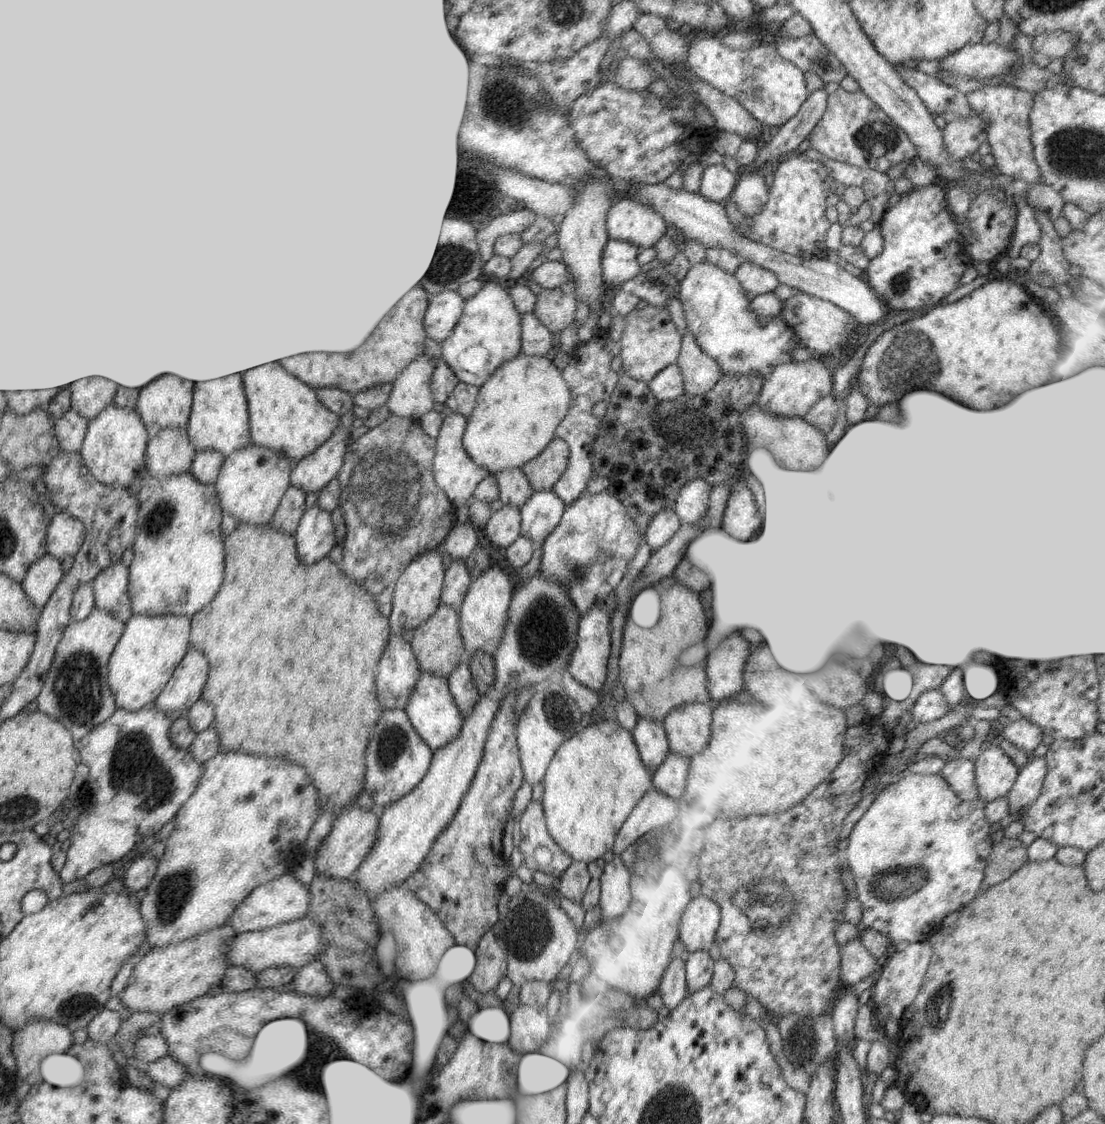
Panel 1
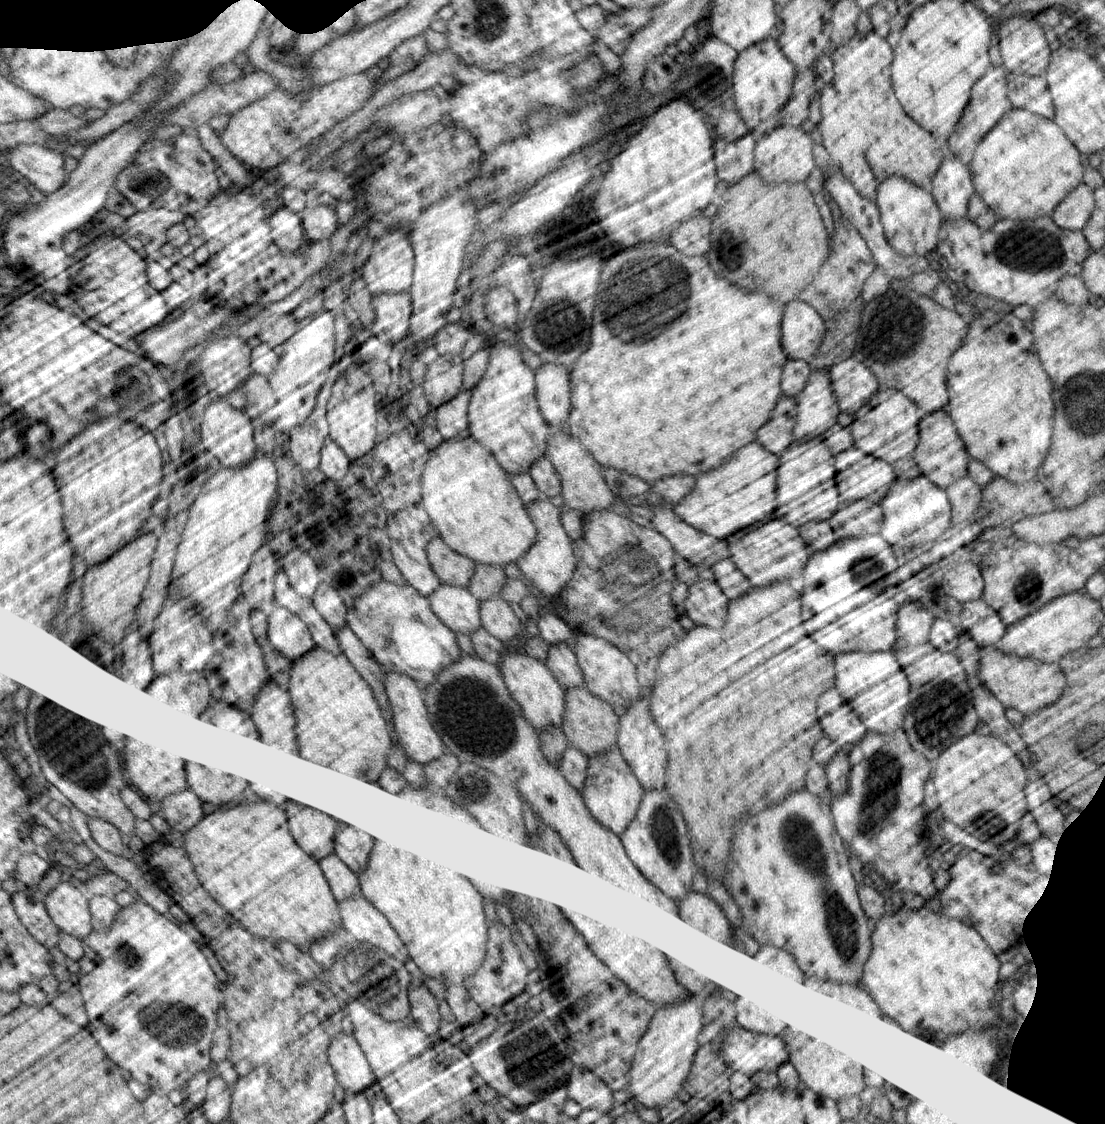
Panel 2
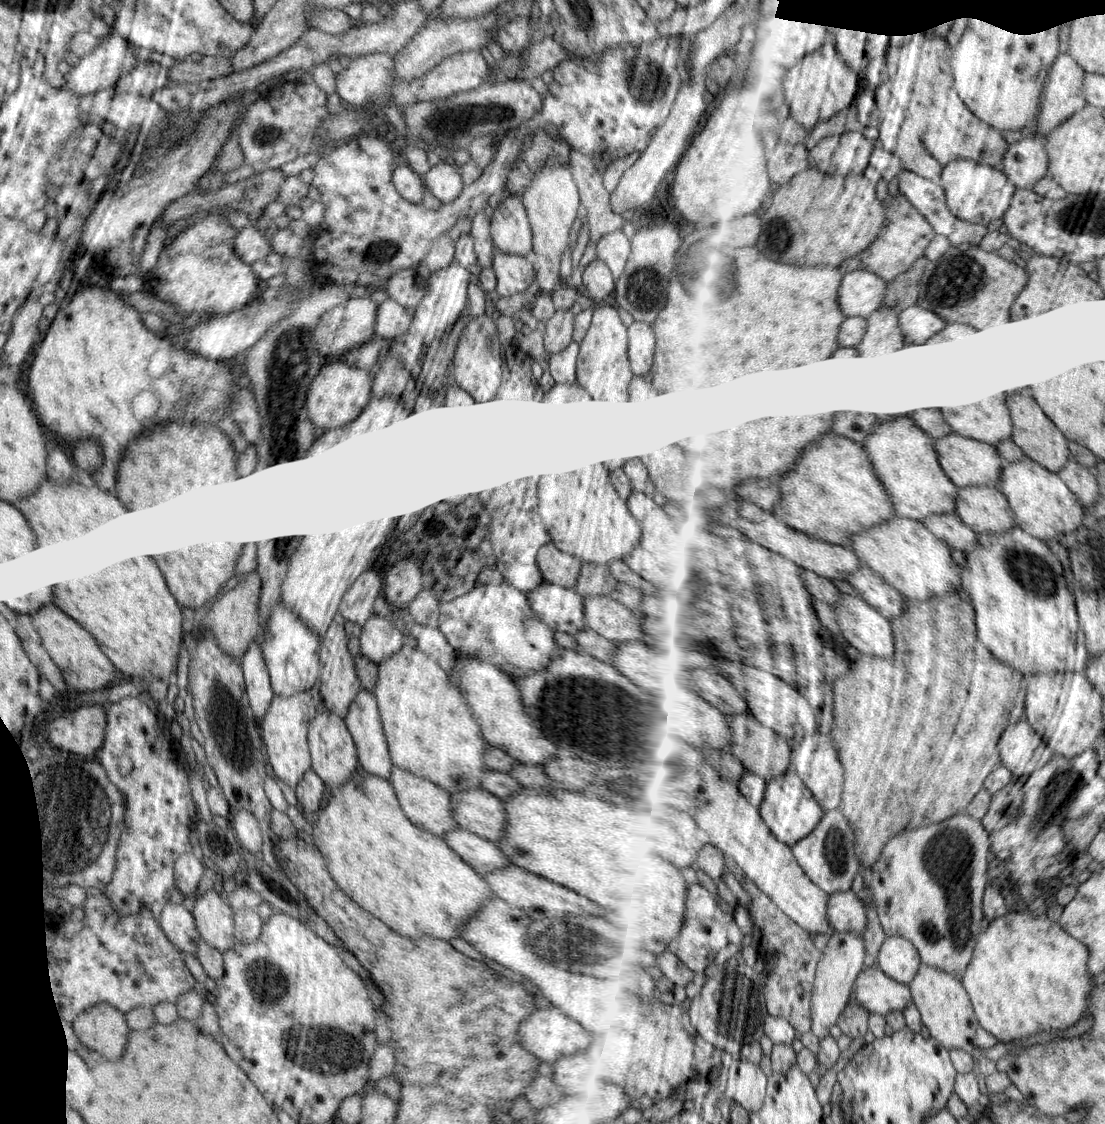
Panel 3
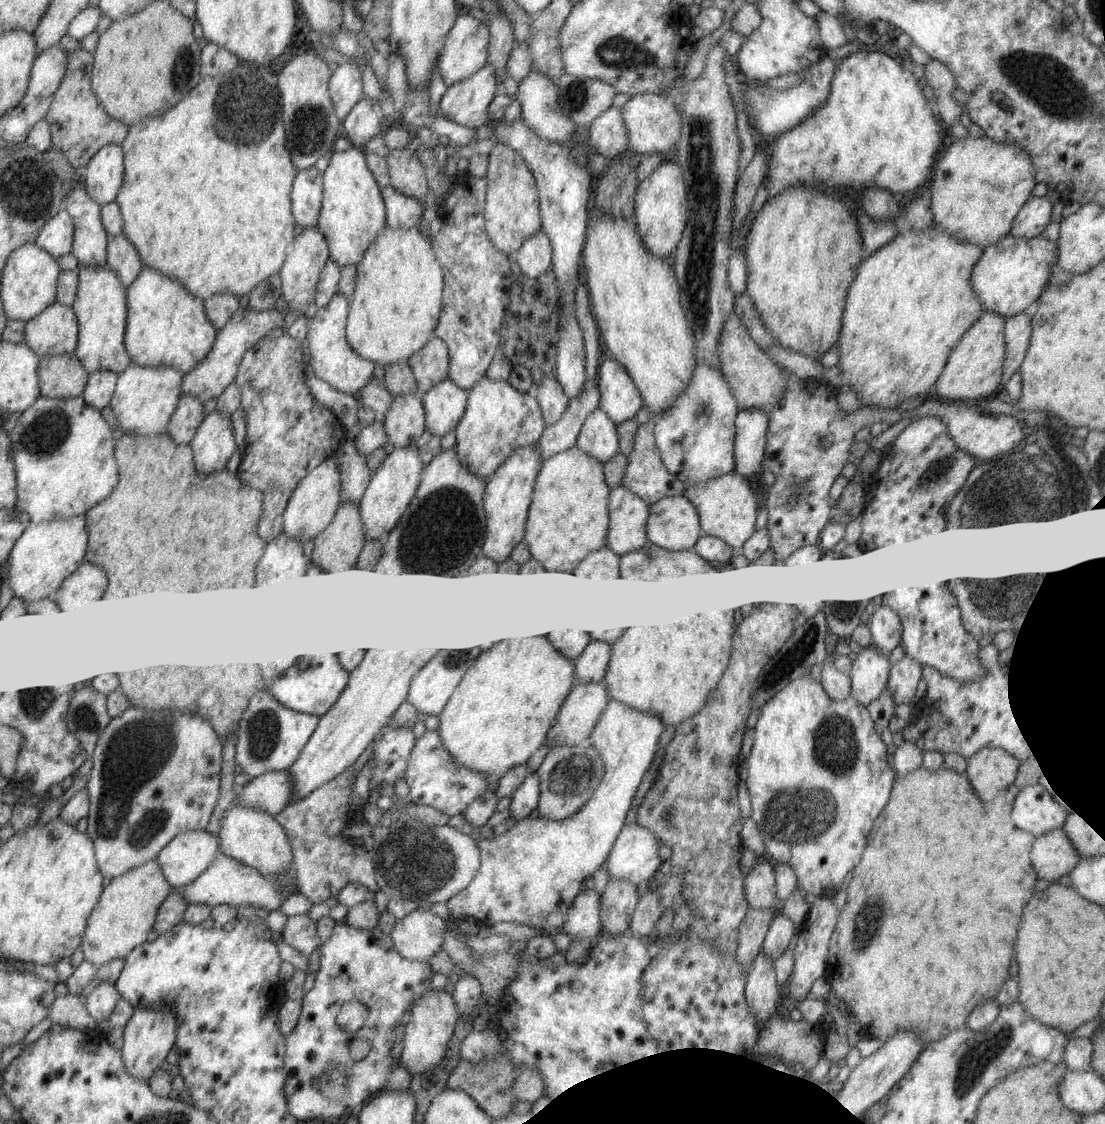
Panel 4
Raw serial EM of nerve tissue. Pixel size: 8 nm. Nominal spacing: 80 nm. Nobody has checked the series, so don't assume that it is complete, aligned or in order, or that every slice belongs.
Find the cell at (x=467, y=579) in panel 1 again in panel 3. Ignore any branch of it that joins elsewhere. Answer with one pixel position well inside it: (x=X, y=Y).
(x=713, y=687)

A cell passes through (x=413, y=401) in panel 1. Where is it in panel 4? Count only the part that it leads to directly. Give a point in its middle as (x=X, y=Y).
(x=298, y=276)

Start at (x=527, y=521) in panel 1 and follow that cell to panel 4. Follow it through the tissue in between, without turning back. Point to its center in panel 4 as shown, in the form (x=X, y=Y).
(x=443, y=406)

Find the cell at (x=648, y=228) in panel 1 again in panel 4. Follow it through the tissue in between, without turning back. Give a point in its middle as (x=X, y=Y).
(x=464, y=54)

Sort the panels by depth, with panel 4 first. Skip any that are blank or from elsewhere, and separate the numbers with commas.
4, 3, 2, 1

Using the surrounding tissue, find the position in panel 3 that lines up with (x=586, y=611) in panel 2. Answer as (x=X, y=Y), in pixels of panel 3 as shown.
(x=730, y=644)

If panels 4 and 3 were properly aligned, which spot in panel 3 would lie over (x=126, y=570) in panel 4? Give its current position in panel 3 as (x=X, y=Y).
(x=978, y=735)

